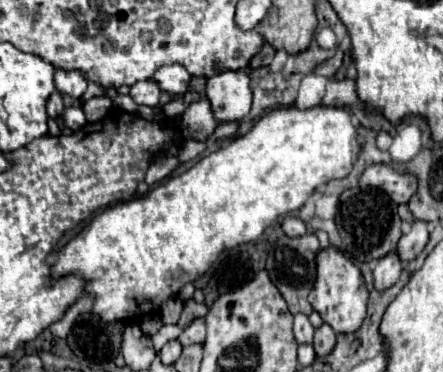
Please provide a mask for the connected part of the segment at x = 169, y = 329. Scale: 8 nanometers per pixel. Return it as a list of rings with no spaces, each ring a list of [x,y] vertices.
[[[162,326],[154,336],[152,336],[152,344],[156,348],[156,352],[160,352],[160,348],[168,342],[168,340],[174,340],[180,336],[180,328],[178,326]]]

